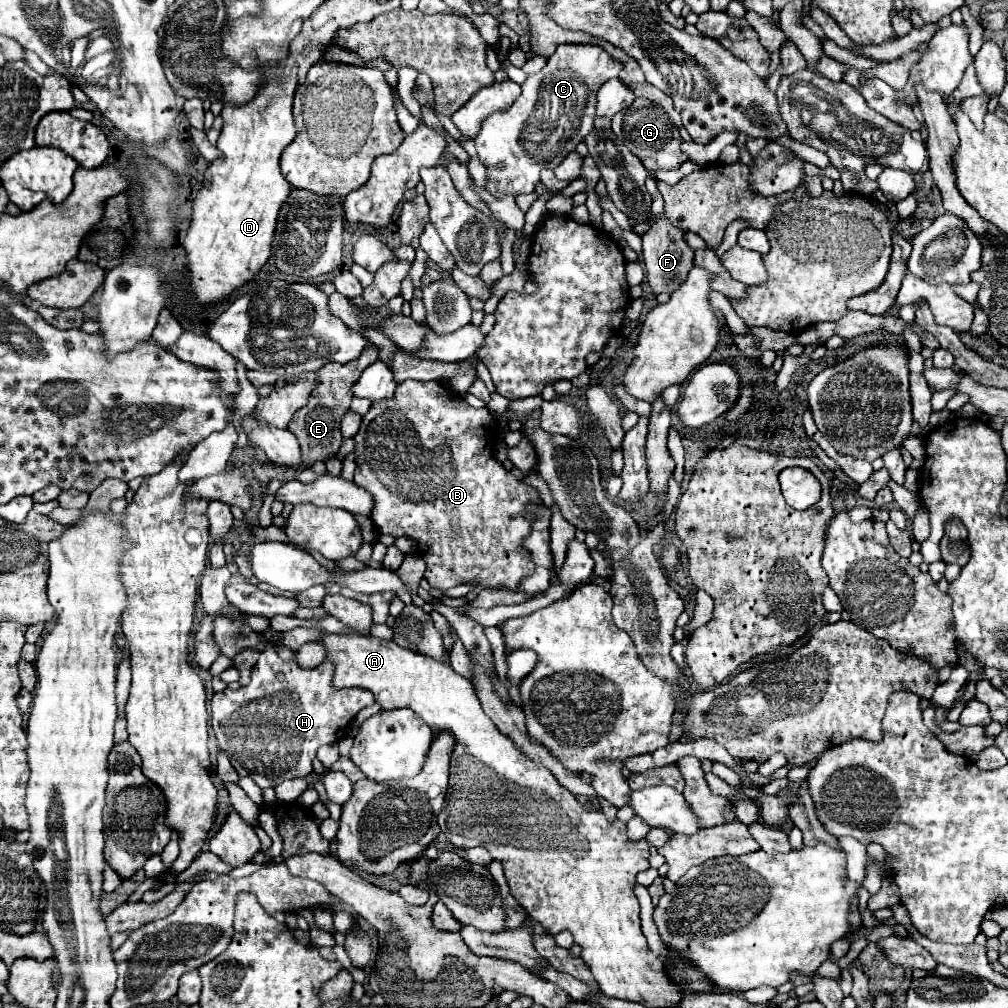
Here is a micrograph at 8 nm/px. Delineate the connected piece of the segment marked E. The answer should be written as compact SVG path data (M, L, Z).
M369 342L365 346L365 352L361 352L361 356L349 364L333 364L333 366L325 366L317 370L319 382L313 388L309 402L299 408L293 414L293 420L289 424L289 430L297 436L301 450L305 452L305 464L313 464L317 460L325 460L329 454L335 454L343 442L339 426L341 426L341 418L347 414L349 404L351 404L351 396L349 396L349 388L359 380L361 372L371 366L379 356L379 346L375 346L373 342Z

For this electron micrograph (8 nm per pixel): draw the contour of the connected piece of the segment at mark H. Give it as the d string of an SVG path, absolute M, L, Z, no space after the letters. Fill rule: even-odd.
M269 642L269 646L261 652L257 664L255 664L253 670L251 670L251 682L249 682L247 686L241 686L239 690L229 690L229 688L227 688L227 690L223 690L223 692L213 694L213 698L211 698L211 726L213 726L213 730L215 730L219 748L225 750L225 752L231 756L229 760L231 760L233 768L239 772L239 776L249 776L259 788L275 788L275 786L281 784L283 780L293 780L293 778L305 778L305 776L309 776L309 774L313 772L311 762L313 762L313 758L315 758L317 748L319 748L321 744L337 742L339 736L341 736L341 732L343 732L343 730L347 728L347 724L357 716L357 712L363 710L365 706L371 706L371 704L375 702L375 698L373 698L373 694L371 694L369 690L363 690L363 688L335 688L335 686L331 684L331 670L335 670L335 666L333 666L331 660L325 660L325 662L321 662L321 664L315 666L315 668L301 668L301 666L297 664L297 654L295 654L291 660L283 660L283 658L277 654L275 646Z

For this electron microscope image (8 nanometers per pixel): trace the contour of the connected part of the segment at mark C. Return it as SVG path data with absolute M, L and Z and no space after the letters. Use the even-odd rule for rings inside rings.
M565 44L555 50L555 54L547 60L545 68L537 74L527 76L527 80L521 84L521 96L513 102L509 112L493 114L485 124L481 126L479 134L475 136L477 156L485 164L489 172L487 190L493 196L505 196L505 194L531 194L539 174L543 168L555 168L569 152L575 150L579 142L585 140L589 132L593 132L593 120L595 120L596 101L593 101L599 87L603 82L618 77L621 64L617 60L609 58L609 54L603 48L591 46L591 44Z

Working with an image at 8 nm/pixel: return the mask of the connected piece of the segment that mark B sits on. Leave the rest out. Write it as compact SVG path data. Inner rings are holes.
M405 380L401 384L397 384L395 396L389 400L381 400L377 404L371 404L369 412L363 416L361 428L355 436L355 480L357 486L365 488L371 496L373 496L373 512L371 512L371 520L375 522L375 526L379 528L381 534L391 534L393 538L397 536L409 536L417 540L417 554L427 562L427 572L425 578L427 582L437 588L437 590L449 590L461 584L469 584L475 590L481 588L505 588L505 590L517 590L521 584L521 578L529 576L535 572L535 564L531 560L531 554L523 548L523 540L529 536L531 532L531 520L525 516L527 514L527 506L531 504L541 504L539 502L539 490L525 484L523 480L519 480L517 476L513 476L509 470L505 470L505 466L495 460L493 456L493 446L497 442L497 418L487 410L487 408L473 408L467 402L463 402L463 398L445 382L419 382L419 380Z

